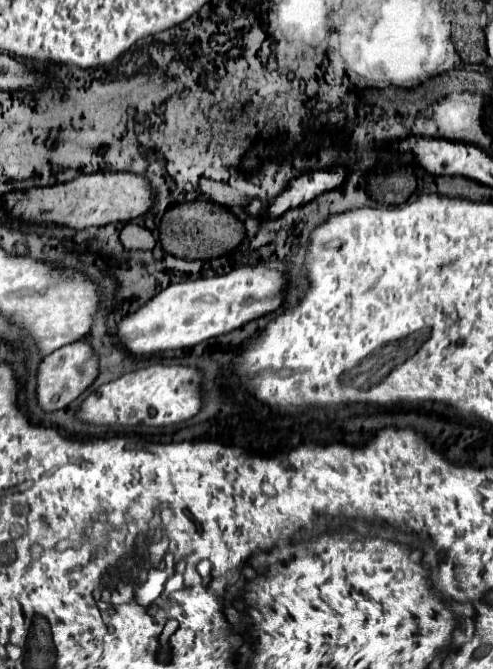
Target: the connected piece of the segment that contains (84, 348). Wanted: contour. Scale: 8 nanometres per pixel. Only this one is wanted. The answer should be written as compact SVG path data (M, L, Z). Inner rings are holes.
M74 342L54 350L36 368L36 402L44 412L56 412L74 402L98 376L98 362L86 342Z

